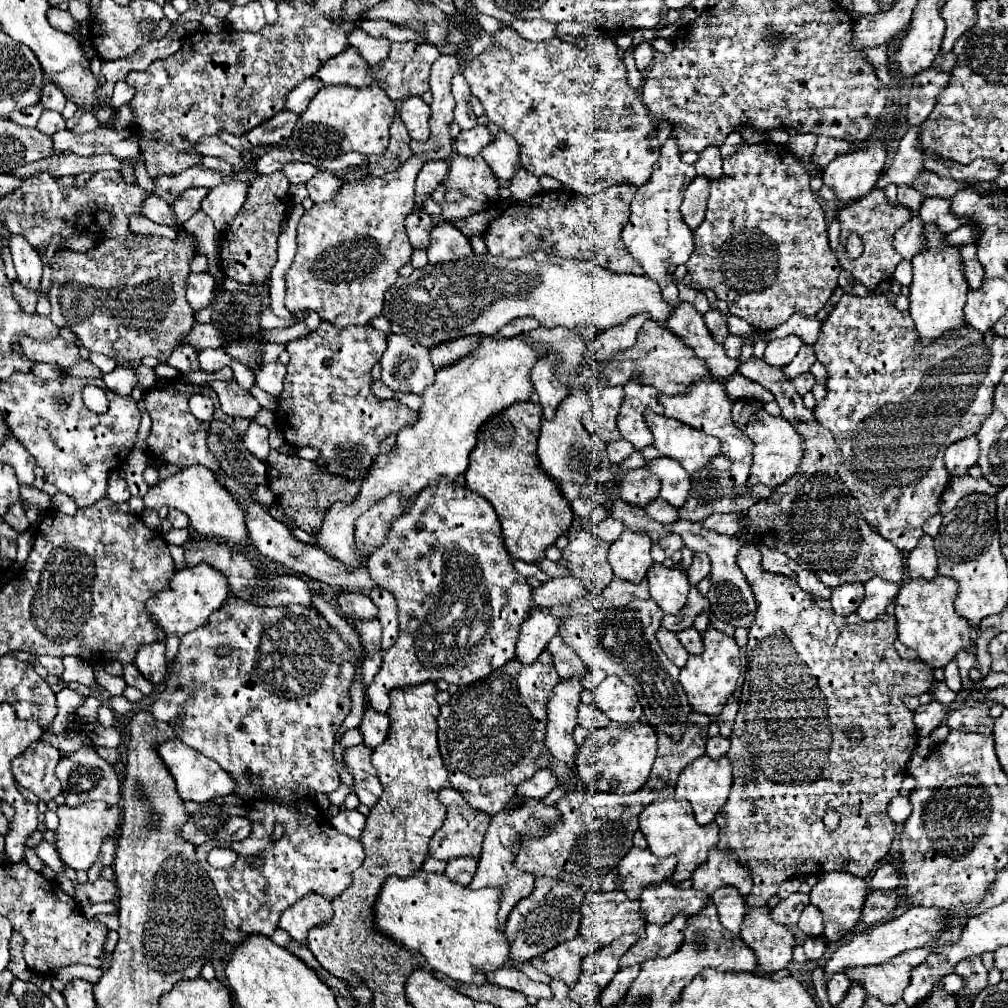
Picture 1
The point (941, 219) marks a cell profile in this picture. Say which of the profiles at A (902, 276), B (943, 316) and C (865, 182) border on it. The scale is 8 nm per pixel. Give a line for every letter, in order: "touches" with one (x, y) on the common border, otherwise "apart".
A: apart
B: touches (936, 227)
C: apart

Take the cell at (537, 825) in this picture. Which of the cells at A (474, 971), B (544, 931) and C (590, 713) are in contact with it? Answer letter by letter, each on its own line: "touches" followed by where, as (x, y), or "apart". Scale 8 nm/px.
A: touches (499, 902)
B: touches (519, 900)
C: apart

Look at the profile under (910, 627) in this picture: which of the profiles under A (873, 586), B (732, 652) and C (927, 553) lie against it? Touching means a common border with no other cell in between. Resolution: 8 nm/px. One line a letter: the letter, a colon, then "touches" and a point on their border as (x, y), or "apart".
A: touches (898, 591)
B: apart
C: touches (922, 577)

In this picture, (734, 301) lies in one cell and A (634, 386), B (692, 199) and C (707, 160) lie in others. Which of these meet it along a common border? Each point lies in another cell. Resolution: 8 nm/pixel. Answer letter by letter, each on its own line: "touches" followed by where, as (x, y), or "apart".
A: apart
B: touches (706, 206)
C: touches (722, 170)

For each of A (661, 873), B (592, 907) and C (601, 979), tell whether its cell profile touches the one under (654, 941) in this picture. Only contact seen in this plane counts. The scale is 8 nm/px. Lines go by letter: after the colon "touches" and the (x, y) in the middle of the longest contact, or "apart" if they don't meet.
A: apart
B: touches (644, 932)
C: touches (621, 958)

